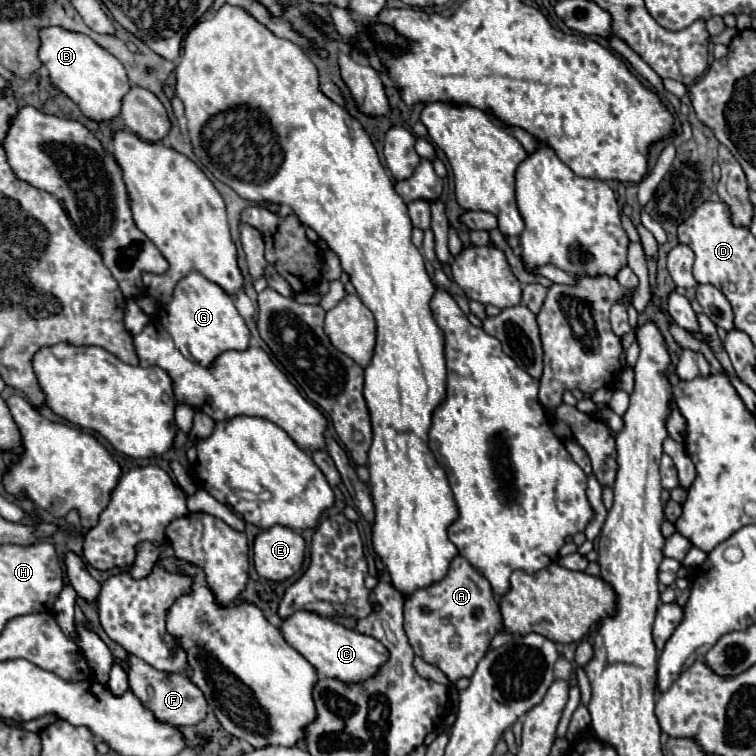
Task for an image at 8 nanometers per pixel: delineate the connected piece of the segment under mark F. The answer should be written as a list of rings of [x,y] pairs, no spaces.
[[[129,655],[129,687],[143,701],[143,705],[155,713],[159,721],[165,721],[169,725],[197,725],[207,715],[207,701],[201,689],[187,675],[159,671],[135,655]]]

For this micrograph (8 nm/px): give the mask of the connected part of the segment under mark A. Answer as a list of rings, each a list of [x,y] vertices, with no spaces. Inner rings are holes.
[[[457,555],[449,567],[449,573],[439,583],[415,591],[405,599],[405,635],[415,655],[419,655],[429,665],[439,667],[451,683],[461,677],[471,677],[477,663],[489,651],[489,643],[495,633],[503,631],[503,621],[499,613],[499,601],[493,595],[489,581],[475,571],[469,561]],[[451,637],[461,637],[461,647],[453,649],[449,645]]]

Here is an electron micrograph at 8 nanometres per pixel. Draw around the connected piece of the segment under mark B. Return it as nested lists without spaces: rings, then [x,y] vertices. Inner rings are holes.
[[[51,27],[41,33],[39,59],[49,71],[51,83],[71,97],[81,113],[91,121],[111,121],[121,113],[121,99],[129,93],[131,83],[119,59],[111,57],[91,37],[83,33],[67,33],[65,29]]]

